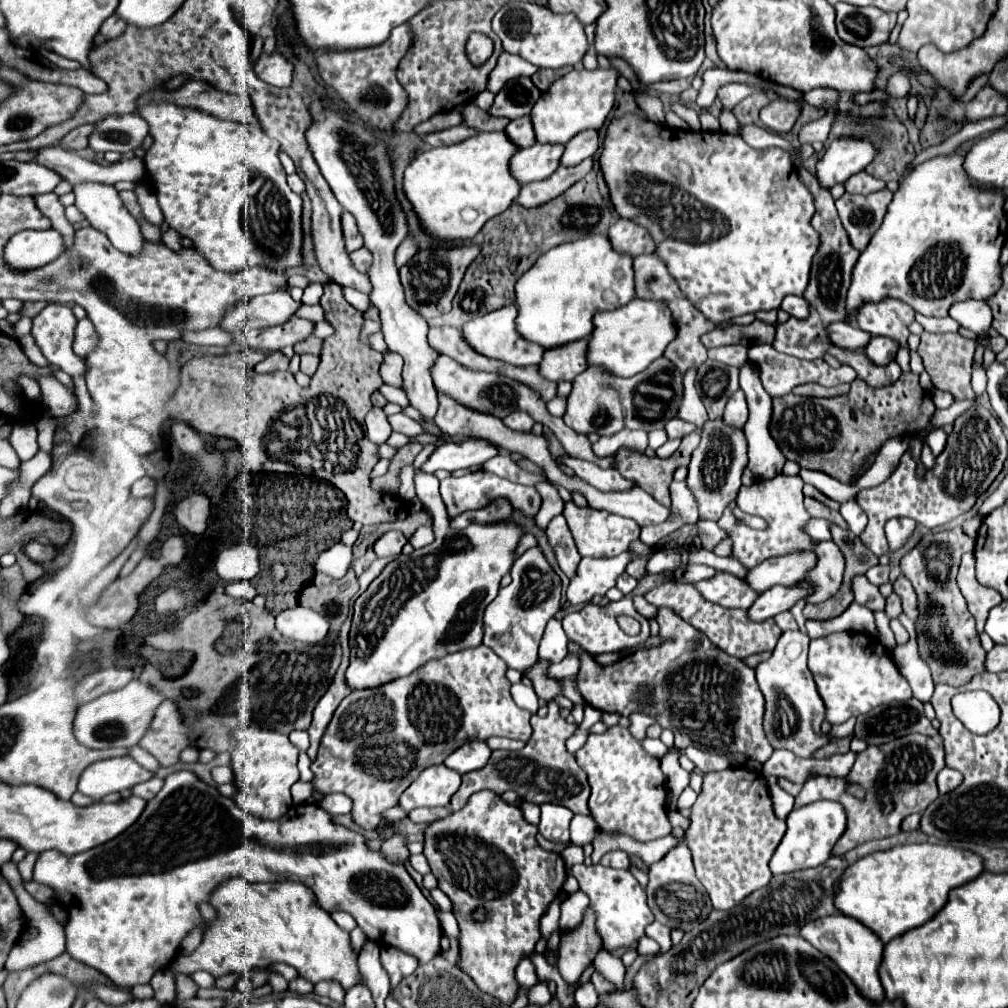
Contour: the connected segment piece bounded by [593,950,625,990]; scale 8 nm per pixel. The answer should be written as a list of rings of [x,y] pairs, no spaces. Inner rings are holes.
[[[603,950],[603,952],[599,952],[599,956],[595,958],[593,964],[611,984],[615,984],[617,990],[625,990],[625,984],[623,984],[623,980],[625,980],[625,966],[623,966],[621,958],[617,958],[617,956],[609,954],[607,950]]]

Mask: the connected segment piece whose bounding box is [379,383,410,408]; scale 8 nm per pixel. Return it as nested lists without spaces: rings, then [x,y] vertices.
[[[384,383],[379,391],[383,396],[385,396],[388,402],[398,404],[402,408],[410,405],[405,392],[403,390],[400,390],[399,388],[395,388]]]

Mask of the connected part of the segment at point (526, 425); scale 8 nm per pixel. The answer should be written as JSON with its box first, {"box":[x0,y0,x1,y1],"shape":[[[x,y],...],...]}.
{"box":[503,410,535,432],"shape":[[[521,410],[511,412],[503,422],[509,424],[509,428],[513,428],[513,430],[525,430],[525,432],[529,432],[535,424],[535,420],[531,420],[531,416],[527,416],[527,412]]]}

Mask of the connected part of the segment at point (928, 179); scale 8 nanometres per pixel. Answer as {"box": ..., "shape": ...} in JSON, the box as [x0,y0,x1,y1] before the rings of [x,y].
{"box":[847,150,1007,318],"shape":[[[957,150],[949,156],[935,156],[931,160],[925,160],[923,164],[915,166],[905,178],[903,182],[899,184],[899,190],[893,194],[893,202],[889,204],[889,210],[885,214],[885,220],[881,224],[881,228],[873,234],[869,246],[865,248],[865,252],[861,252],[859,256],[859,262],[853,270],[853,282],[851,282],[851,288],[849,288],[849,294],[847,294],[847,312],[853,316],[857,312],[857,308],[863,304],[863,302],[879,302],[887,296],[893,296],[893,298],[899,298],[903,302],[907,302],[915,312],[923,314],[923,316],[935,316],[935,318],[945,318],[949,314],[949,308],[953,302],[959,302],[959,300],[969,300],[969,298],[975,298],[975,300],[987,300],[991,298],[1003,284],[1001,280],[1001,264],[999,264],[999,256],[1001,256],[1001,248],[1005,244],[1005,238],[1007,238],[1007,218],[1003,214],[1003,204],[1005,204],[1005,198],[1003,198],[1003,190],[999,188],[991,188],[987,184],[979,184],[971,178],[967,178],[967,172],[963,168],[963,160],[965,160],[965,154],[963,150]]]}

